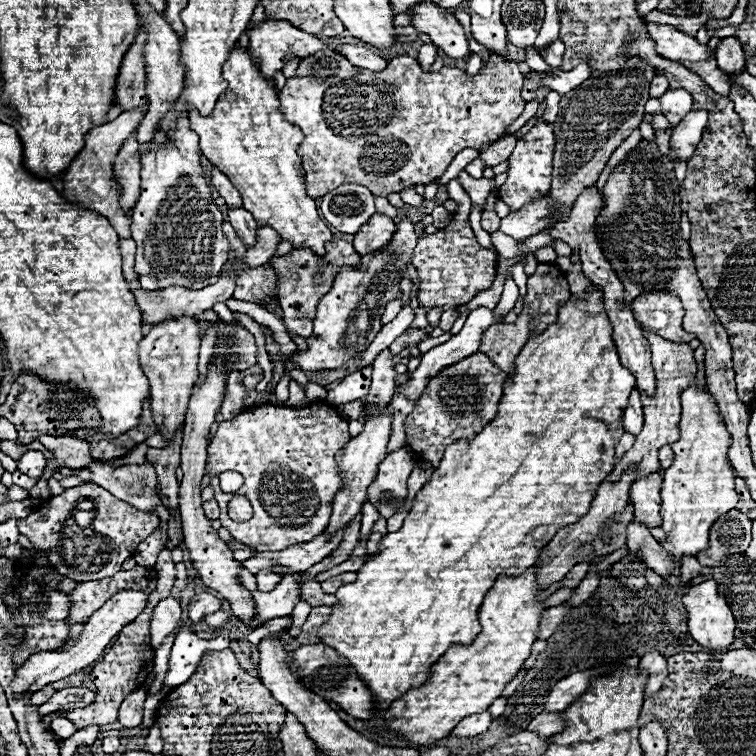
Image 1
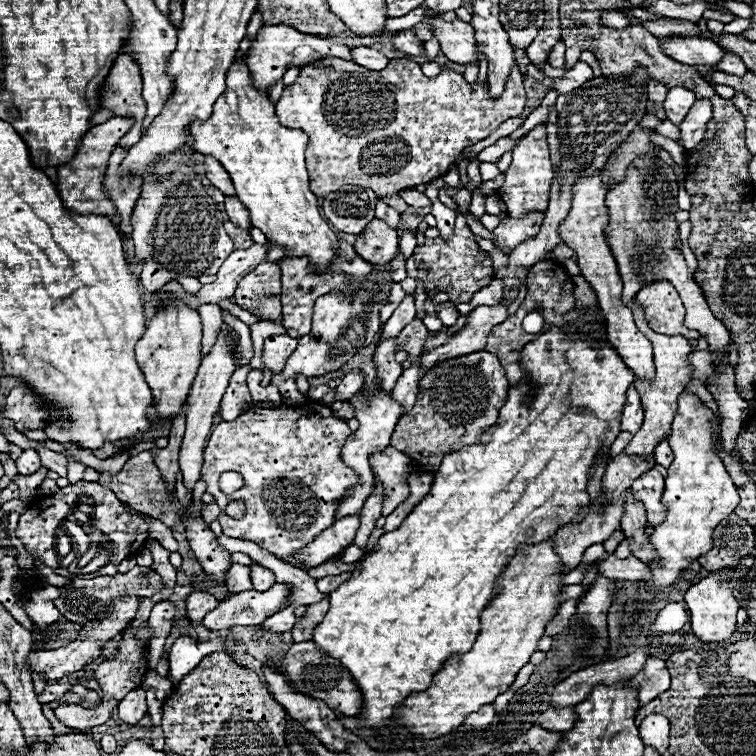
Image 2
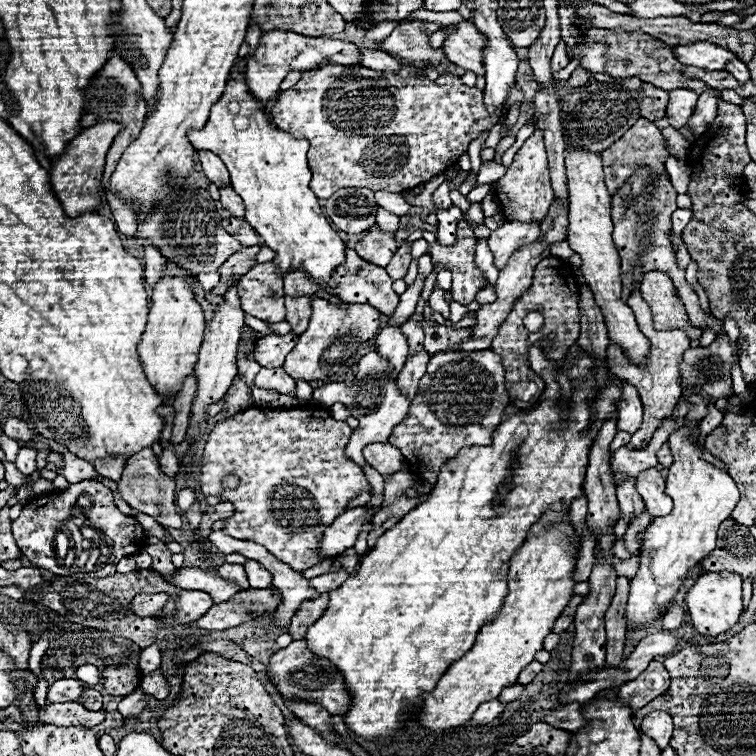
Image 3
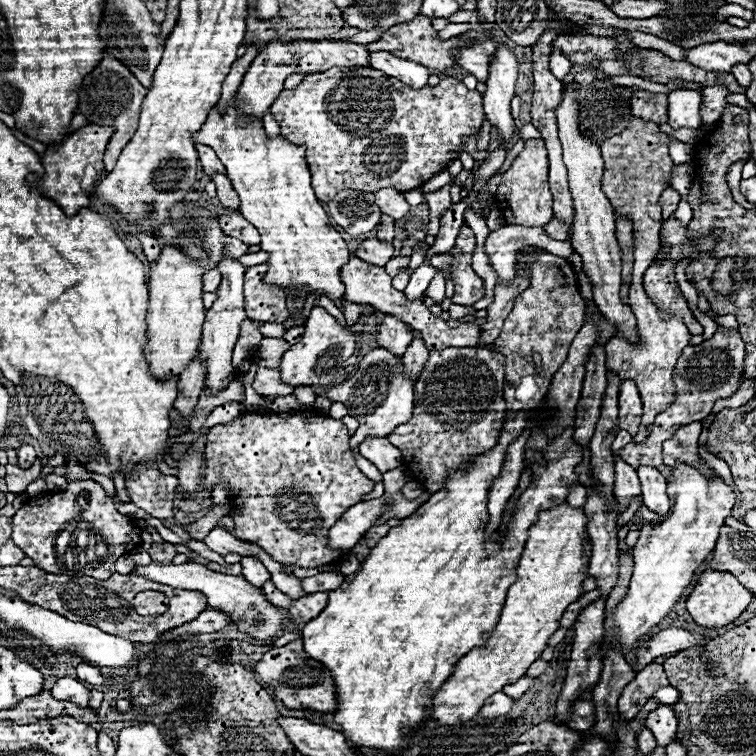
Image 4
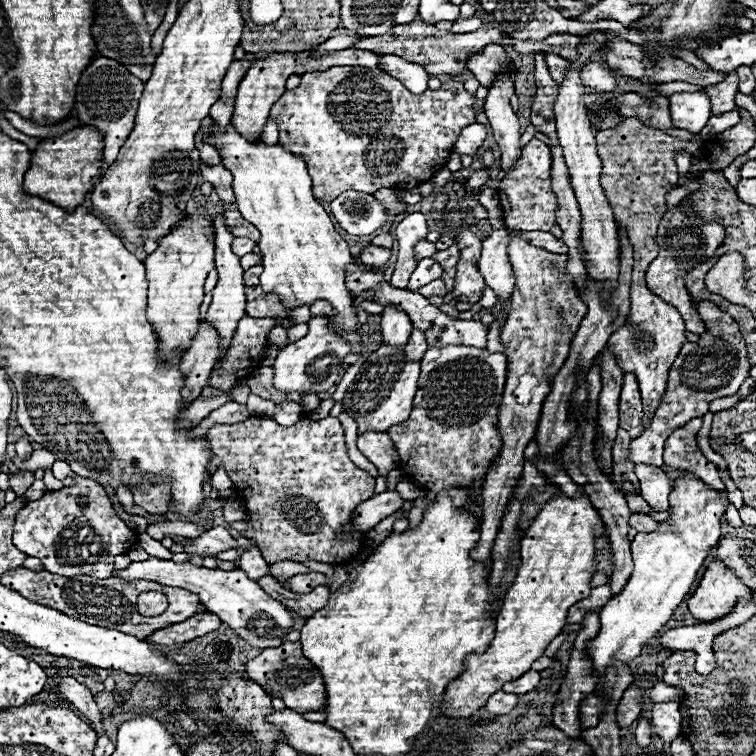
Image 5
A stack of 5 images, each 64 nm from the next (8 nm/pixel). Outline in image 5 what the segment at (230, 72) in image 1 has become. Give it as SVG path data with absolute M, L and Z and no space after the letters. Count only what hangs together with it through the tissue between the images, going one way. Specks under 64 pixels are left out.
M214 122L212 128L202 134L204 140L220 152L222 164L234 176L232 186L240 214L262 234L258 242L264 256L264 272L260 274L262 288L276 292L288 312L324 298L338 312L338 318L330 318L330 326L342 336L354 332L358 316L352 312L354 300L344 284L346 266L354 262L354 256L346 240L336 232L328 212L314 198L302 156L292 154L282 144L268 146L262 140L250 142L232 124L220 130Z

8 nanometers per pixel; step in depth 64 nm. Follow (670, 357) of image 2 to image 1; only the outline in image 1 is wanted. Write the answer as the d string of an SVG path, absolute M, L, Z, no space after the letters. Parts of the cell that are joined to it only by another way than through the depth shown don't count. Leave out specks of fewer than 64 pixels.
M644 332L644 336L650 340L652 346L652 354L654 354L654 372L656 372L656 392L654 398L648 398L646 394L642 394L642 406L644 406L644 428L642 432L636 436L634 446L616 462L612 474L608 476L610 482L618 482L620 476L628 470L628 468L636 468L638 470L638 478L650 476L654 472L660 470L660 462L658 462L658 450L666 444L674 444L680 434L678 434L678 422L680 422L680 390L686 388L694 376L696 376L696 362L694 362L694 352L688 344L674 344L670 340L664 340L660 336L654 336L650 332Z

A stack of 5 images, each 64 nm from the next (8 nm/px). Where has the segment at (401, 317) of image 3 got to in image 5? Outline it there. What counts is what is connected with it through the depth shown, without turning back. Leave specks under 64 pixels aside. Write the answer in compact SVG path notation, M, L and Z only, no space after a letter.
M424 258L418 262L416 270L412 272L410 276L410 282L408 282L408 290L410 292L418 292L418 288L422 288L424 284L430 284L432 280L440 278L442 276L442 268L438 262L434 262L432 258Z

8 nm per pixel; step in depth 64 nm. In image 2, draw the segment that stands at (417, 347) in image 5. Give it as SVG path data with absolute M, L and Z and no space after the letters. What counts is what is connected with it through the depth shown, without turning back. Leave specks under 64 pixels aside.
M416 362L408 370L404 370L392 390L392 398L398 404L402 404L402 410L404 410L402 414L406 414L414 408L416 394L418 394L418 380L420 380L420 362Z

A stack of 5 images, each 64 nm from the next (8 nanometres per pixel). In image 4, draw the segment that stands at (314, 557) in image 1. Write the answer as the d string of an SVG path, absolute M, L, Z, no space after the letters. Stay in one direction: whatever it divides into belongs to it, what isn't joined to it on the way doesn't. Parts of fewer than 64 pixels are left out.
M384 498L368 500L348 508L342 518L328 530L328 546L338 550L350 550L366 534L384 510Z

